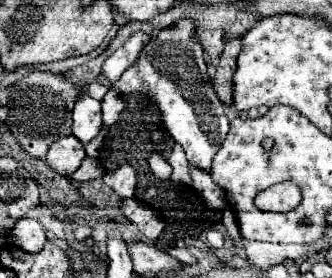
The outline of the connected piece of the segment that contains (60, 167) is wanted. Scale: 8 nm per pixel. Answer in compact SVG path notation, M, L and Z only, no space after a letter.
M67 135L55 141L49 147L47 157L45 157L47 165L61 175L73 175L83 159L85 159L85 147L73 135Z

